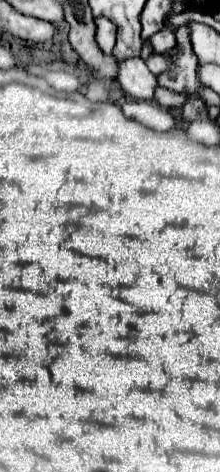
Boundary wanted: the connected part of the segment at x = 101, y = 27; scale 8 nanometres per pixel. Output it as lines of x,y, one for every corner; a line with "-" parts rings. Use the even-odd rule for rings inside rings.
99,17
95,19
97,26
96,40
99,48
105,54
111,54
117,38
117,27
107,18

